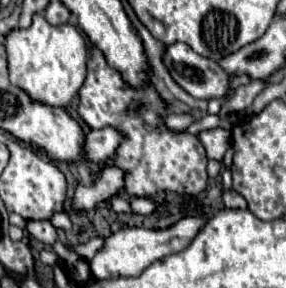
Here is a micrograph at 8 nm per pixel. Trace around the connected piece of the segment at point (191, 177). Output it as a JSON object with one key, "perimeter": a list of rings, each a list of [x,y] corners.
{"perimeter":[[[91,46],[91,60],[87,62],[87,78],[79,92],[79,116],[89,128],[117,128],[125,132],[127,140],[115,152],[115,164],[129,170],[127,196],[151,196],[159,190],[177,194],[199,194],[207,184],[205,148],[197,136],[187,132],[173,134],[163,124],[163,100],[153,86],[127,86],[121,74],[111,68],[105,56]]]}

